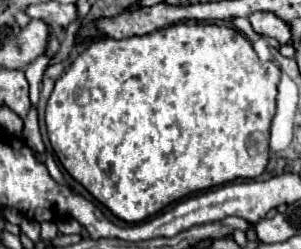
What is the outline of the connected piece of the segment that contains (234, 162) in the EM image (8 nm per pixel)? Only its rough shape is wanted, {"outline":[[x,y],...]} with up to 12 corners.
{"outline":[[222,24],[92,42],[50,144],[142,222],[268,164],[278,66]]}

